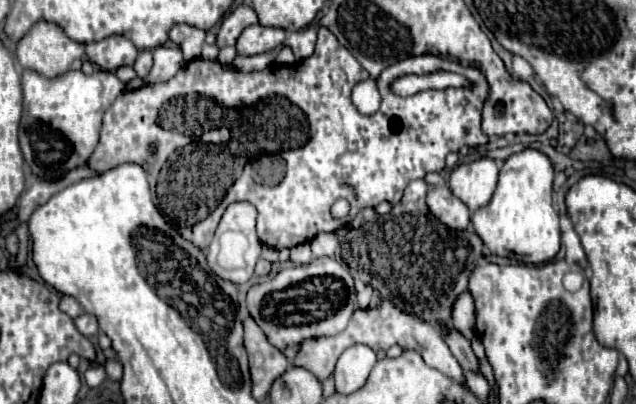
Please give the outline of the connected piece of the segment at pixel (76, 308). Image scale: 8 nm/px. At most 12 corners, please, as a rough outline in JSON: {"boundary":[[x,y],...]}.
{"boundary":[[74,297],[60,299],[60,309],[70,317],[82,313],[80,303]]}

